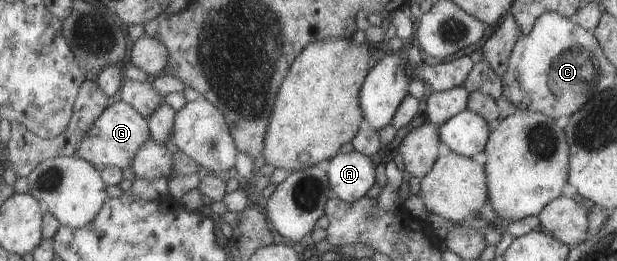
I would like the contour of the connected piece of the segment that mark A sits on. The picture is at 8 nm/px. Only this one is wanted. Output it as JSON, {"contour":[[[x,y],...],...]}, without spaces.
{"contour":[[[351,150],[325,162],[329,187],[342,202],[351,203],[365,196],[375,183],[375,166],[370,156]]]}

